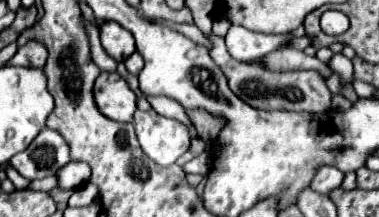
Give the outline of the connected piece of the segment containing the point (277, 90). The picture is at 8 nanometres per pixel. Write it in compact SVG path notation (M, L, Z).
M212 32L206 34L212 42L212 48L208 50L210 58L220 66L220 70L228 78L228 86L232 92L236 92L238 98L242 98L252 108L260 110L298 110L298 112L324 112L330 106L332 94L328 92L322 76L316 70L290 70L290 72L270 72L264 70L260 62L236 62L228 56L224 50L224 38L214 36Z

